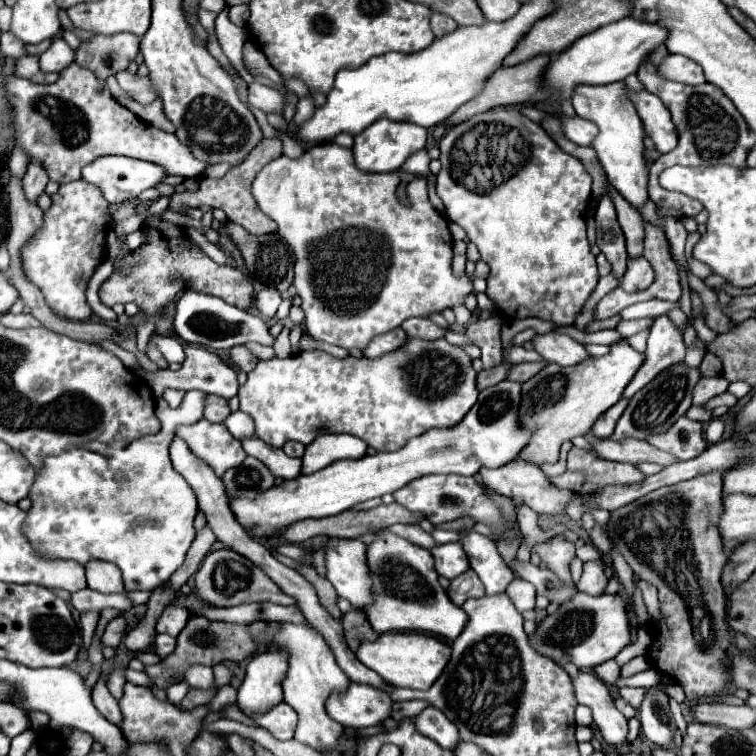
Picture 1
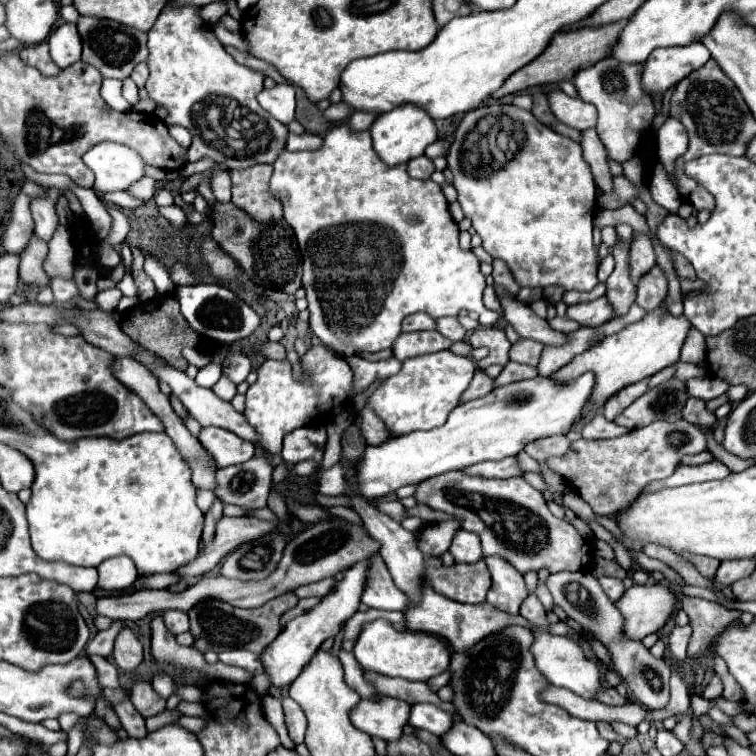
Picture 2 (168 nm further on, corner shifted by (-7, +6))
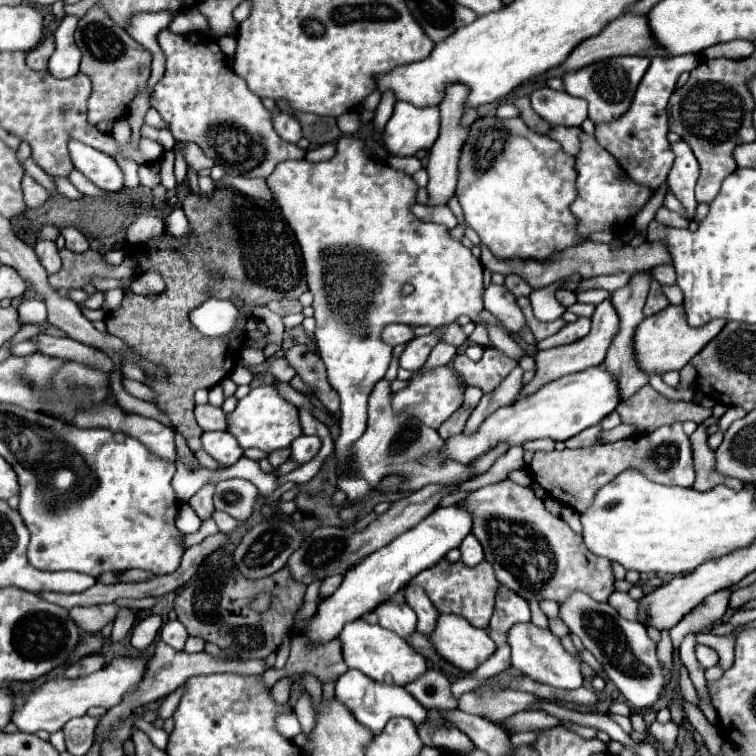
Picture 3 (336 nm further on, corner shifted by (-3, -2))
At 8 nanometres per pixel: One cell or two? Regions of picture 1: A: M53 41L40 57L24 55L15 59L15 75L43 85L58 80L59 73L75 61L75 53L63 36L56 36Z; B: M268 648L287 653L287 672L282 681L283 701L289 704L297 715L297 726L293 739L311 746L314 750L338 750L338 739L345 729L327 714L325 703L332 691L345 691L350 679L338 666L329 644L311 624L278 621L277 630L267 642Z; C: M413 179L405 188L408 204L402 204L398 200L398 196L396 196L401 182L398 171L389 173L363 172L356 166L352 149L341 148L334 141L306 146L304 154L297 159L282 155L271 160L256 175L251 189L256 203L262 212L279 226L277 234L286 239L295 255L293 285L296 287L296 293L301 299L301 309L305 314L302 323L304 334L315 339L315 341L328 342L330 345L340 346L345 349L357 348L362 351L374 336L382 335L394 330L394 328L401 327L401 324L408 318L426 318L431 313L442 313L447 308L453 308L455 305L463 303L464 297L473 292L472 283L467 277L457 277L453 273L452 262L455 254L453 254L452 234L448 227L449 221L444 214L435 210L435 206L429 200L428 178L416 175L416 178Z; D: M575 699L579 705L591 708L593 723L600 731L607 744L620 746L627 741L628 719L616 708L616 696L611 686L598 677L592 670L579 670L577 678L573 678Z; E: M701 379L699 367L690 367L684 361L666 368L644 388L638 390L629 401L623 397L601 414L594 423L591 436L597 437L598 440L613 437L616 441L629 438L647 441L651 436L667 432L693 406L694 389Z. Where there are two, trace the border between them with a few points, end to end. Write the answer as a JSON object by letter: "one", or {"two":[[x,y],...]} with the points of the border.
{"A":{"two":[[39,57],[38,66],[44,72],[58,73]]},"B":"one","C":"one","D":"one","E":{"two":[[628,401],[615,423],[612,432],[613,436]]}}

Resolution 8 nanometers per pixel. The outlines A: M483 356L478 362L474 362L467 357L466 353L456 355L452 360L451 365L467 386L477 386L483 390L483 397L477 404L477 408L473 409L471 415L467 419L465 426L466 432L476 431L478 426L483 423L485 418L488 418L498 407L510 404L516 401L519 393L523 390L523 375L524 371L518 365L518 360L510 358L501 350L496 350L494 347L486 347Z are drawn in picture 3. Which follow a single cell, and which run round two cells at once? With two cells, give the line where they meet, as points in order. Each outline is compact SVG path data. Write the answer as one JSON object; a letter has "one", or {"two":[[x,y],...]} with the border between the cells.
{"A":{"two":[[517,364],[492,390],[484,393]]}}

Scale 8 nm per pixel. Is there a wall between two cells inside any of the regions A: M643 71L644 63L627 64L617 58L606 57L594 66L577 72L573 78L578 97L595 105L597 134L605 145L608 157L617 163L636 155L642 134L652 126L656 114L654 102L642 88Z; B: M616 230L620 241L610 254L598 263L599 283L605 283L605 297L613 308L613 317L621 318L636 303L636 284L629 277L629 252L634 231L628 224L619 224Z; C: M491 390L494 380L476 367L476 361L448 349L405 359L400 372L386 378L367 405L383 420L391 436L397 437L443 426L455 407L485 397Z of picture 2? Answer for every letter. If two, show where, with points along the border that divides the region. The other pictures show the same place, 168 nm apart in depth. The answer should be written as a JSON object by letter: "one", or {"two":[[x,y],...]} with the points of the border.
{"A":"one","B":{"two":[[610,254],[614,260],[614,267],[605,282]]},"C":{"two":[[477,368],[468,386],[460,394],[458,404]]}}

